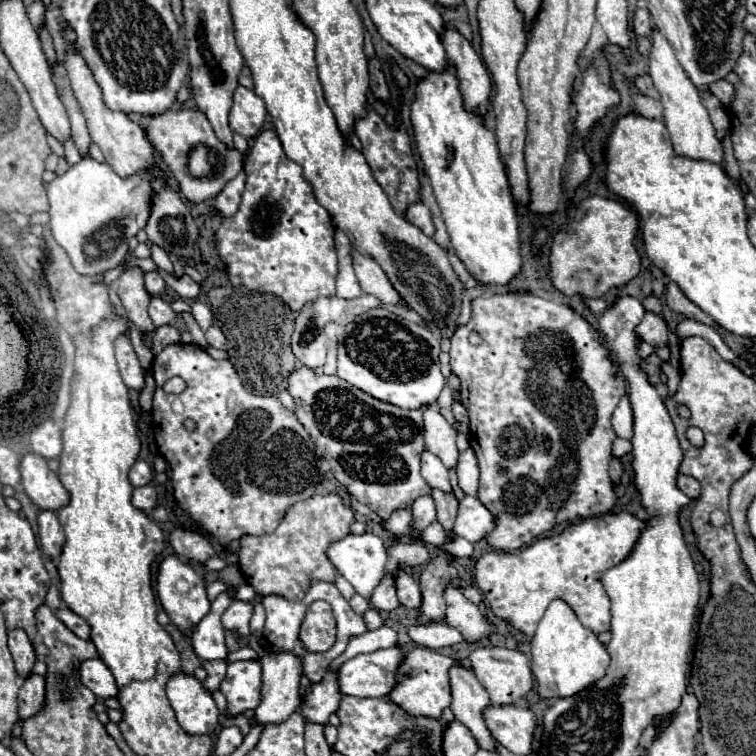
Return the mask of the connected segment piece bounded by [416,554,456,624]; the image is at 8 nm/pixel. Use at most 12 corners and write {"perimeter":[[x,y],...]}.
{"perimeter":[[440,554],[420,574],[422,606],[416,620],[442,620],[444,586],[456,578]]}

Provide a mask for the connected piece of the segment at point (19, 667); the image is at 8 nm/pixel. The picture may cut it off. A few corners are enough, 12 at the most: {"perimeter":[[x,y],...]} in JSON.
{"perimeter":[[24,630],[8,632],[8,648],[20,678],[34,666],[34,648]]}

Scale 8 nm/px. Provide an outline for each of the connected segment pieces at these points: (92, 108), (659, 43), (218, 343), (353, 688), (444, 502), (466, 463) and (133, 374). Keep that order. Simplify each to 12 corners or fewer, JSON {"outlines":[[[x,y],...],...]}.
{"outlines":[[[78,54],[64,60],[90,138],[122,178],[158,166],[124,112],[104,106]],[[652,28],[650,76],[676,154],[720,164],[700,92]],[[218,326],[206,330],[208,346],[226,350],[226,338]],[[398,646],[350,658],[340,692],[386,696],[396,682]],[[430,490],[438,522],[450,532],[458,500],[454,492]],[[470,448],[460,452],[456,474],[464,494],[478,490],[478,462]],[[130,336],[114,342],[124,384],[142,390],[142,374]]]}

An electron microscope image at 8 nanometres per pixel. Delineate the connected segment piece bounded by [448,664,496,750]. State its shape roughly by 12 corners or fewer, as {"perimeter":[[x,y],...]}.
{"perimeter":[[464,664],[448,670],[452,712],[484,750],[496,740],[484,724],[488,692]]}

